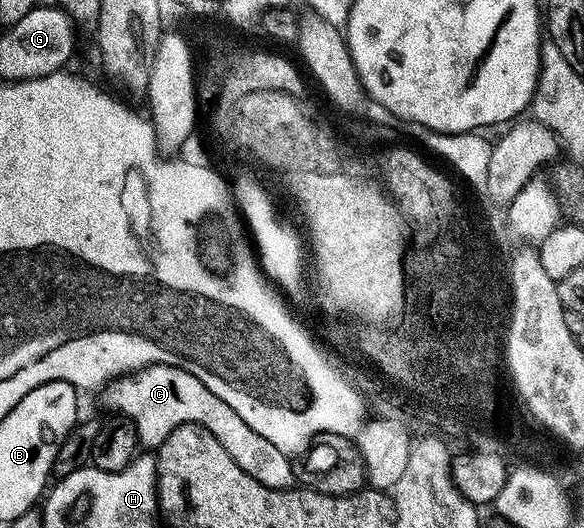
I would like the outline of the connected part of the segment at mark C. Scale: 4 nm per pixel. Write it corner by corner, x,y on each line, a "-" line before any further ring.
145,366
142,370
136,370
123,374
121,378
115,378
101,391
102,402
108,409
114,410
119,415
125,416
133,422
138,441
143,447
161,446
164,439
171,434
180,424
196,424
203,426
220,444
224,444
224,452
240,464
252,480
264,484
273,490
288,490
295,485
296,470
290,467
291,459
276,444
268,444
264,436
260,436
220,396
208,392
192,372
188,372
179,366

